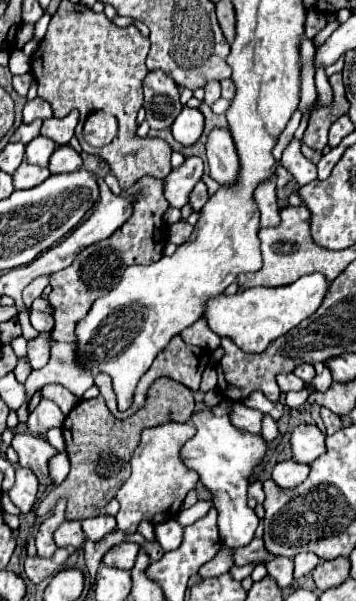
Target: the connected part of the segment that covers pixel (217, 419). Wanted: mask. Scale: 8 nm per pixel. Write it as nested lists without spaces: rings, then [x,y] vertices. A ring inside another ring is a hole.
[[[220,403],[214,409],[206,409],[192,415],[190,423],[198,431],[182,447],[182,461],[186,461],[190,469],[198,471],[200,481],[212,491],[212,501],[214,501],[214,507],[218,509],[220,541],[226,547],[238,549],[248,545],[254,539],[254,531],[258,527],[258,517],[254,509],[246,505],[246,499],[248,499],[246,489],[248,489],[250,473],[264,459],[266,443],[260,435],[252,435],[236,429],[228,419],[228,411],[230,411],[230,405]]]

